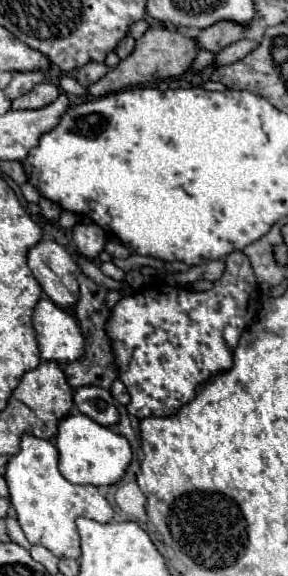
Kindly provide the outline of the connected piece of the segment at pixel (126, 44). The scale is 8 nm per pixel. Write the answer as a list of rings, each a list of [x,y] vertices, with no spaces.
[[[127,35],[125,39],[121,39],[121,41],[119,41],[119,45],[117,45],[117,49],[115,49],[115,53],[119,55],[119,59],[125,59],[125,57],[129,57],[129,55],[131,55],[131,51],[133,51],[133,47],[135,47],[135,39]]]

